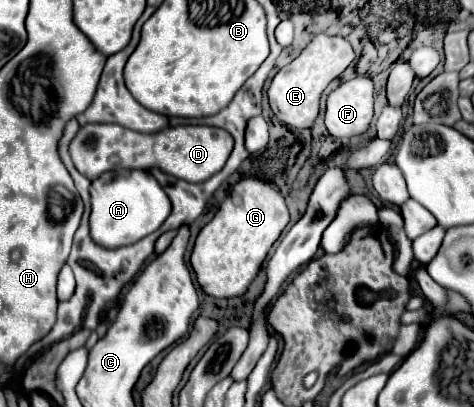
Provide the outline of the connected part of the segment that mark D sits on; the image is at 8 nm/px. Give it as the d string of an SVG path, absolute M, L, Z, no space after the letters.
M86 124L74 136L70 144L70 156L80 174L90 180L96 180L100 174L118 168L158 168L164 174L176 176L186 182L204 182L214 176L226 164L232 152L234 140L222 128L212 126L176 126L164 128L164 132L142 134L126 130L118 124Z

